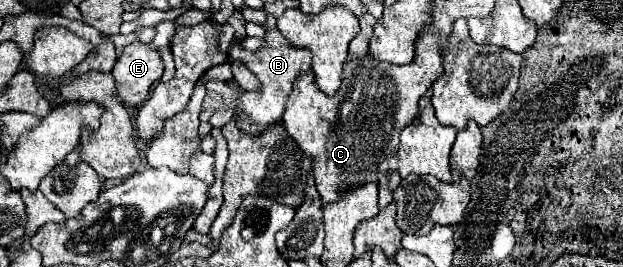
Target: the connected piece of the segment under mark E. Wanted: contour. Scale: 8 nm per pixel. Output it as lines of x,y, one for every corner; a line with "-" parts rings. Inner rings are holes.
129,44
123,48
123,54
117,58
117,64
115,68
111,70
115,82
117,82
117,88
119,88
119,94
121,94
121,100
125,104
125,108
139,108
139,106
149,98
149,89
163,74
163,62
161,62
161,56
157,50
151,50
147,44

